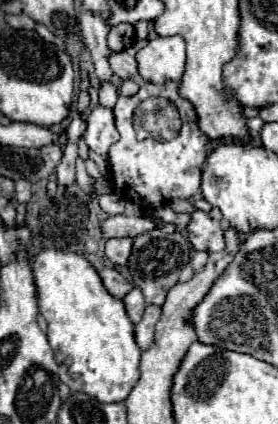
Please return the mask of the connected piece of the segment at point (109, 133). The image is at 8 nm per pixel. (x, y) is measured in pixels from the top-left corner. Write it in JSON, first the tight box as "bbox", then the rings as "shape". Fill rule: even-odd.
{"bbox":[86,106,118,154],"shape":[[[96,106],[88,116],[88,130],[86,130],[88,148],[98,154],[106,154],[112,142],[116,142],[116,138],[118,138],[118,130],[114,124],[112,110]]]}

